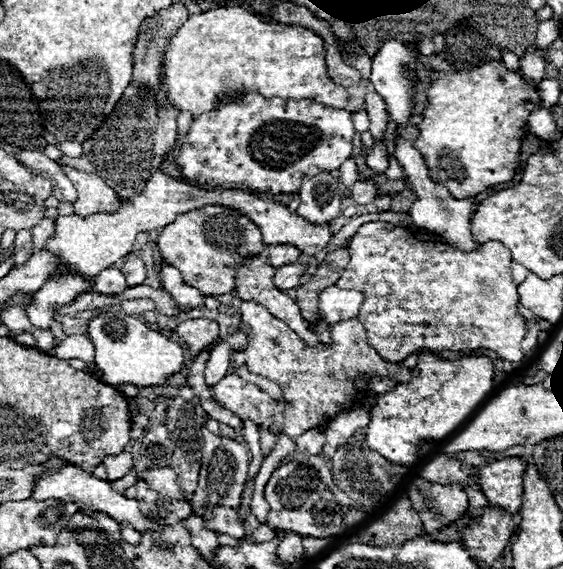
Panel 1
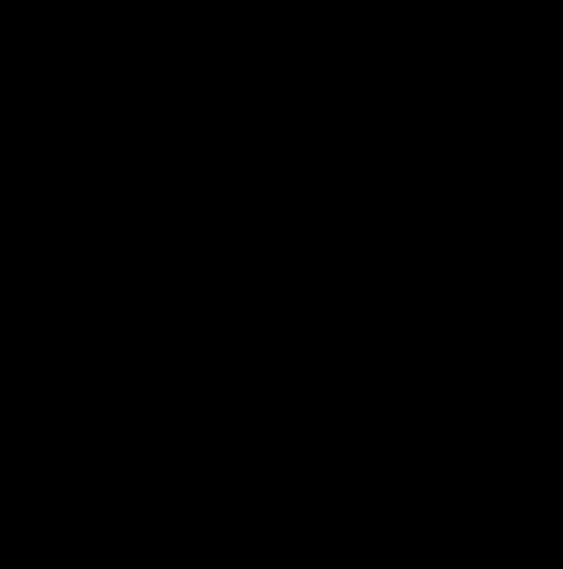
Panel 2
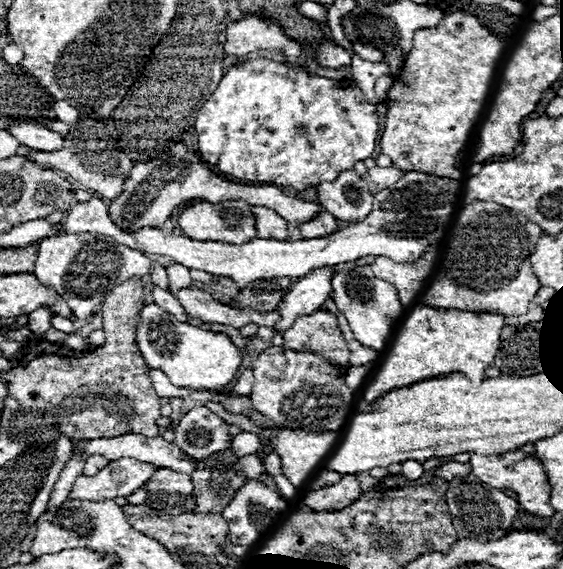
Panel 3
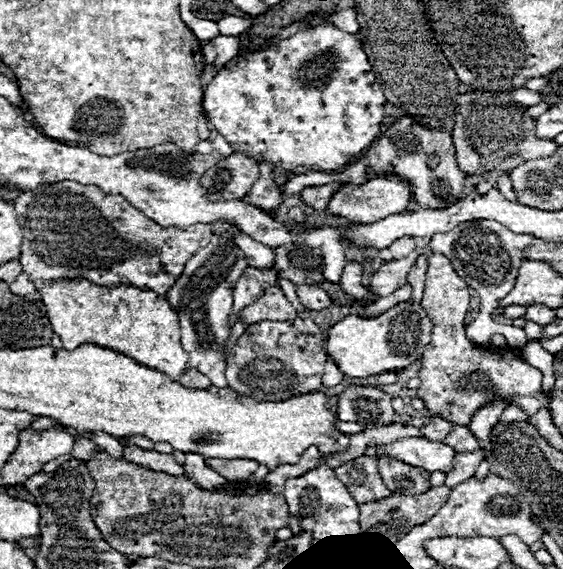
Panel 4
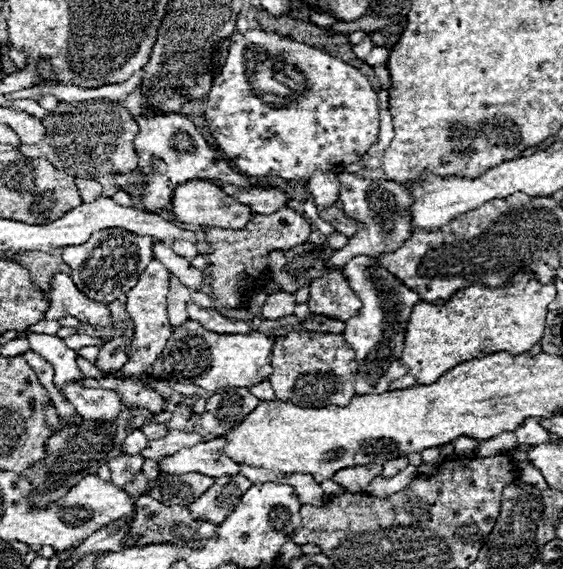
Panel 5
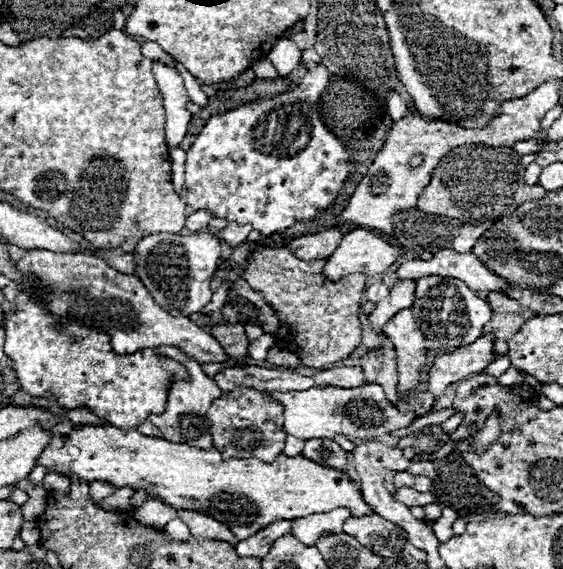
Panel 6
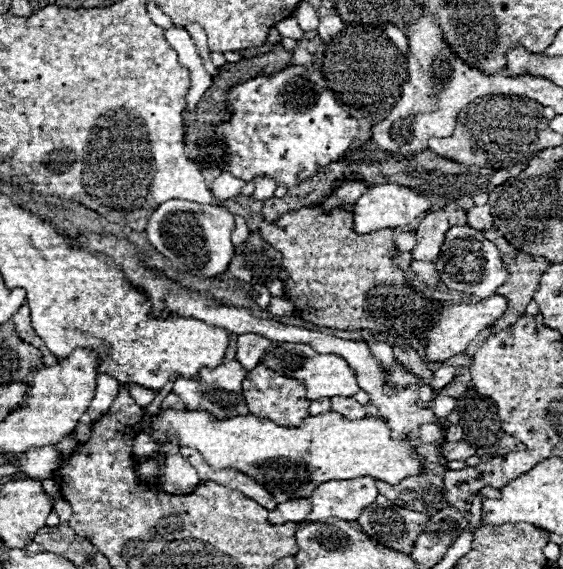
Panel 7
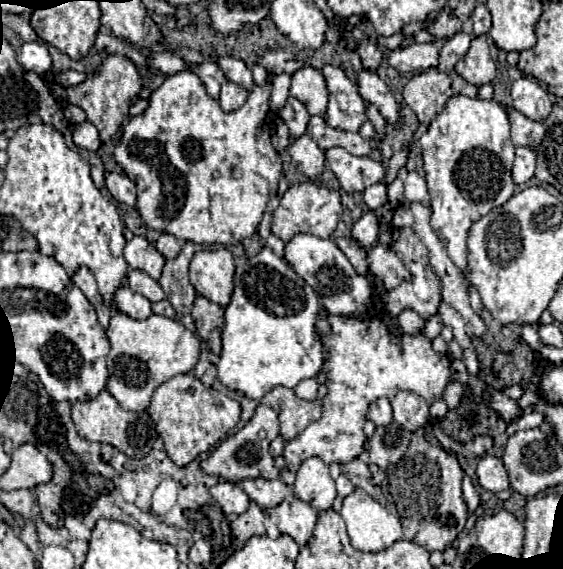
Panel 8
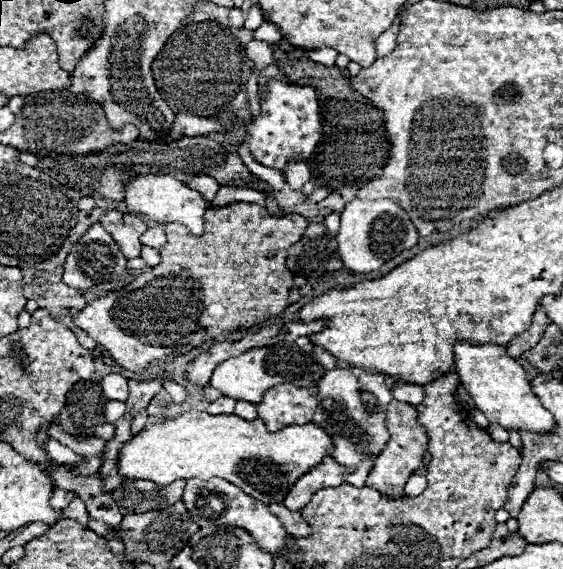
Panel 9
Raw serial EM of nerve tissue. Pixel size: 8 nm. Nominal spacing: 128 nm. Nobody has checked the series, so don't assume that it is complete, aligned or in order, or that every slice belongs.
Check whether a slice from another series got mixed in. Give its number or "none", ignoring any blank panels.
8

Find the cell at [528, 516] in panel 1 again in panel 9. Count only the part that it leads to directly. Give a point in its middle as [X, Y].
[499, 388]

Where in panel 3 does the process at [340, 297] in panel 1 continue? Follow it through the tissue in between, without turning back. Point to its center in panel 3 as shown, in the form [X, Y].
[369, 305]

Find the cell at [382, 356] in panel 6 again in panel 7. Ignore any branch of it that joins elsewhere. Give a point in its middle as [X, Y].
[411, 361]

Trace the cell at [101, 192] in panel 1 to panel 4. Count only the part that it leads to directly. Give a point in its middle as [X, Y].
[493, 133]

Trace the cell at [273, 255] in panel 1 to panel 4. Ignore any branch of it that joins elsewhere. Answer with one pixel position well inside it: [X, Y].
[265, 194]

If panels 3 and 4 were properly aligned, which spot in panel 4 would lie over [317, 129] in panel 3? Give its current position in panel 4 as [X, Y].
[265, 103]

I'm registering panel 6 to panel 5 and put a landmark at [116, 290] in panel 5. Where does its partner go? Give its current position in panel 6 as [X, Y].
[444, 339]

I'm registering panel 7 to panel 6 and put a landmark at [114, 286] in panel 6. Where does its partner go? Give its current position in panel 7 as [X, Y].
[137, 254]

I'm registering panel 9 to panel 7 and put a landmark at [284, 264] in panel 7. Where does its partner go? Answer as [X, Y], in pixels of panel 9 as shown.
[278, 264]

